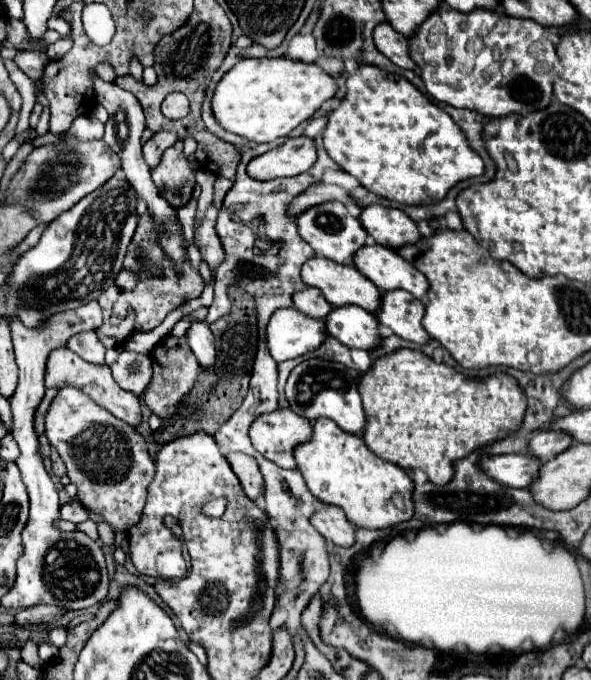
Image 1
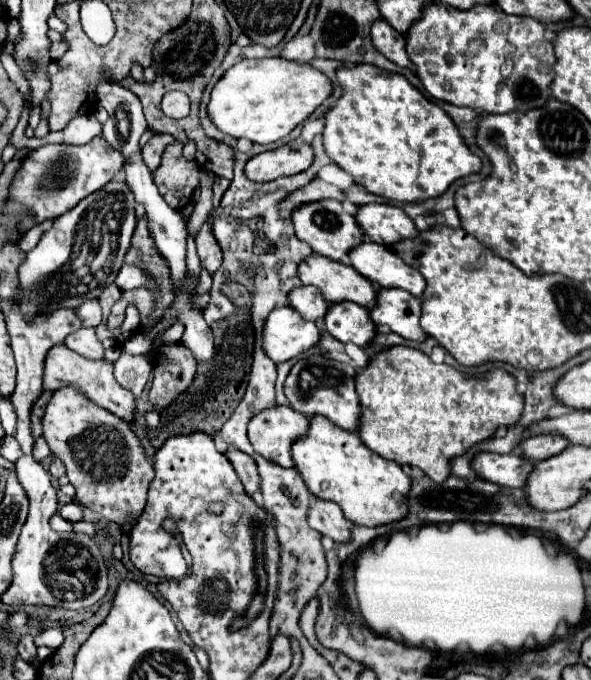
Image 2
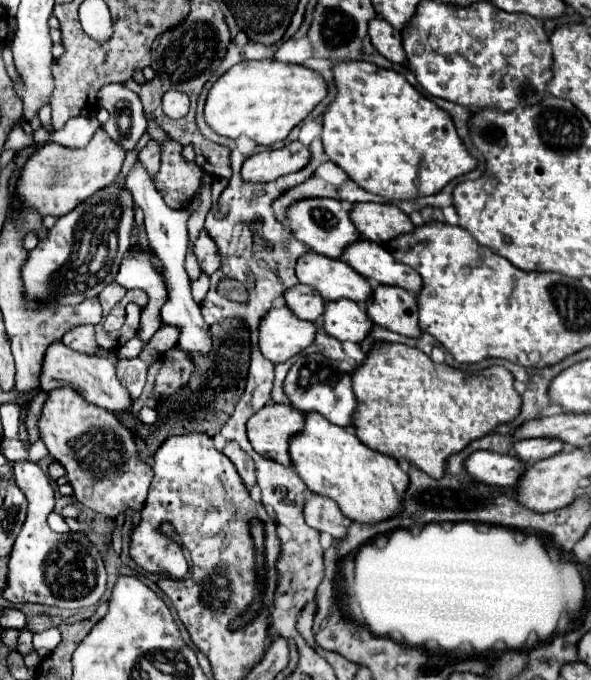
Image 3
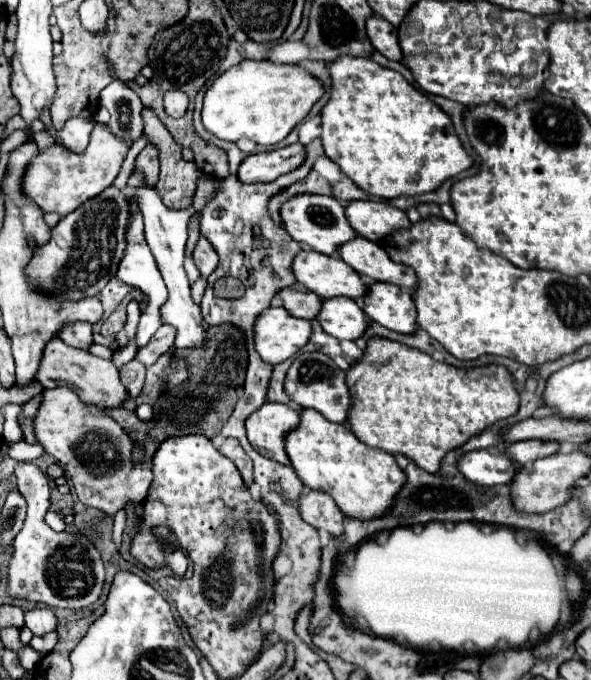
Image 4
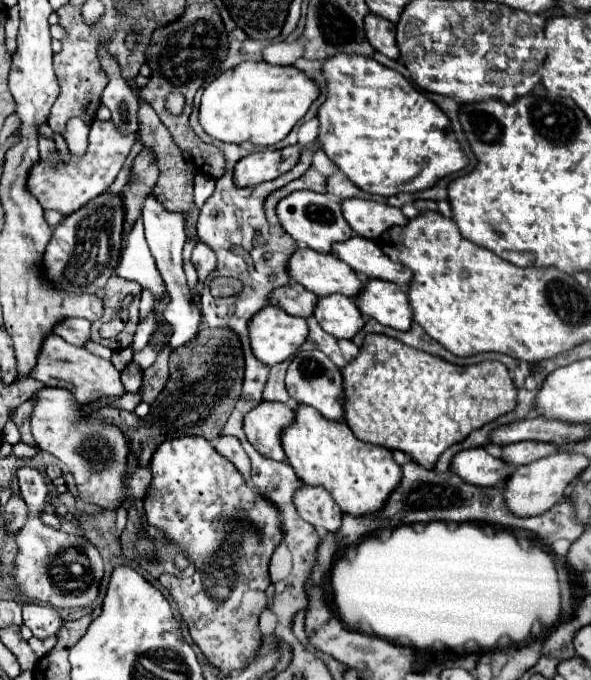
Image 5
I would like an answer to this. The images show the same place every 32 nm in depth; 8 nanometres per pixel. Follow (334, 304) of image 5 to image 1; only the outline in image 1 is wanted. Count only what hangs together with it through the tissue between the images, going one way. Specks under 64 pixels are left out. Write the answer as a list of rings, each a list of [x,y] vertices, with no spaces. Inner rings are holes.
[[[334,306],[326,316],[328,334],[346,346],[374,350],[380,340],[376,318],[360,306]]]

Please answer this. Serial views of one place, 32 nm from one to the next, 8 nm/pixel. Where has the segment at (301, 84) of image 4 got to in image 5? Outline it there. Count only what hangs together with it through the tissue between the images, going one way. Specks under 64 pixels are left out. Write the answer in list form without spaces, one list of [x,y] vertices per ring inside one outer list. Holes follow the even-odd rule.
[[[242,62],[220,74],[204,88],[198,122],[208,136],[220,142],[252,142],[254,146],[272,146],[288,136],[318,94],[318,86],[294,66]]]

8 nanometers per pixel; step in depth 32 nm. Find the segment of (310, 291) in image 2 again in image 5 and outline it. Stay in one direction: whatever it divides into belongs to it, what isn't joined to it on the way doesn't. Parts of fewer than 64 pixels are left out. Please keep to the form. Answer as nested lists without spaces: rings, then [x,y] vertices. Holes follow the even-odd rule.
[[[296,282],[272,290],[272,296],[268,296],[268,300],[270,304],[280,306],[284,312],[300,318],[312,316],[314,304],[316,304],[316,296]]]

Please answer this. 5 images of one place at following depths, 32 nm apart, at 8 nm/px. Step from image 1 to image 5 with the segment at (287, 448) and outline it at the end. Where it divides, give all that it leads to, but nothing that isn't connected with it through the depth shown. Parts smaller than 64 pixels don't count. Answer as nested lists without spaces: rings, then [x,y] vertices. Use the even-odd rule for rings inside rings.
[[[260,402],[244,416],[244,432],[248,442],[266,458],[284,462],[280,430],[294,420],[294,410],[280,402]]]

